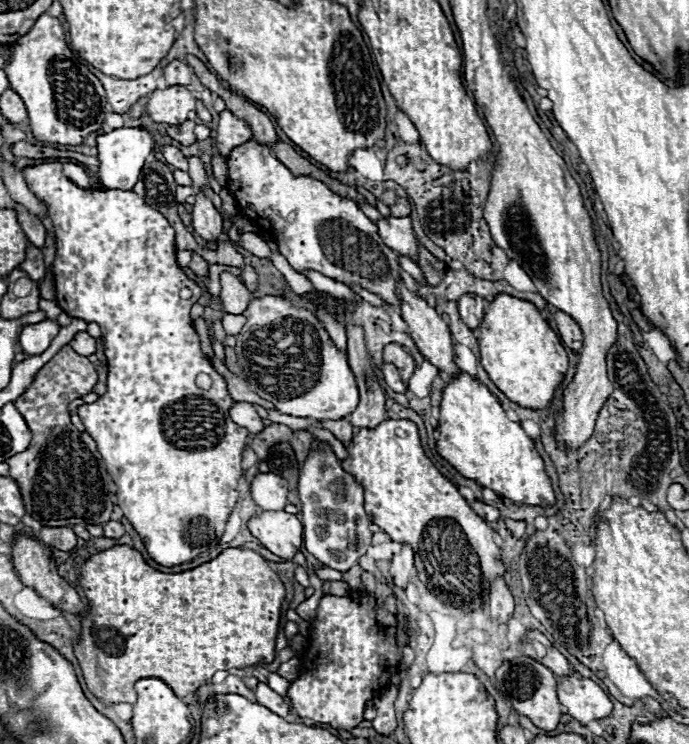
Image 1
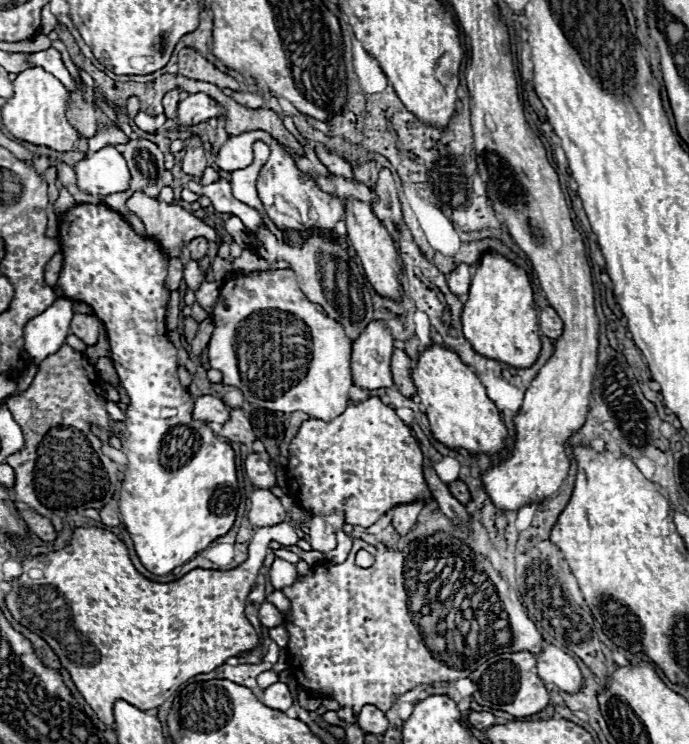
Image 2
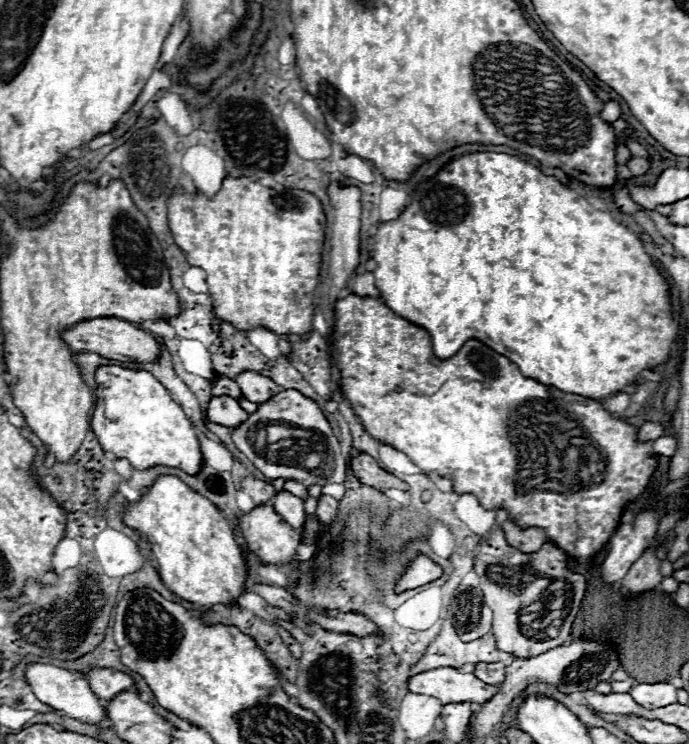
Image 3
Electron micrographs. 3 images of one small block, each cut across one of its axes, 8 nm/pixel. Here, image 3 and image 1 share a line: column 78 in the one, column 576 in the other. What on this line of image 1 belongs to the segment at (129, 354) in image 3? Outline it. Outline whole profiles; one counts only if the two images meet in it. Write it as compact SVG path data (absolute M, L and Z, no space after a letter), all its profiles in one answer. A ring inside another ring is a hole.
M556 312L556 324L558 324L558 334L564 342L564 346L572 348L572 350L580 350L582 348L582 330L580 326L574 322L574 318L566 316L564 312Z

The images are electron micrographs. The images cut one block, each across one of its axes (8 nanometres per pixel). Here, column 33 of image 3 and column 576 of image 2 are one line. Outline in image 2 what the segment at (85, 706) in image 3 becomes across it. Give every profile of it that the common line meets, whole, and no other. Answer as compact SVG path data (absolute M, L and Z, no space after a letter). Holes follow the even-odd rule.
M552 644L544 646L536 656L536 670L544 682L550 682L564 692L578 692L582 688L582 672L576 660Z

